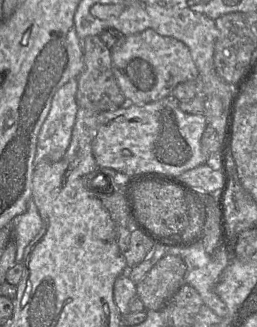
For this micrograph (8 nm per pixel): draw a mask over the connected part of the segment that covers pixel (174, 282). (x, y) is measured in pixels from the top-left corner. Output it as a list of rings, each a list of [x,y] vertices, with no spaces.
[[[175,255],[161,258],[144,278],[137,283],[137,297],[141,299],[145,310],[161,311],[173,295],[184,285],[187,266],[184,260]]]

